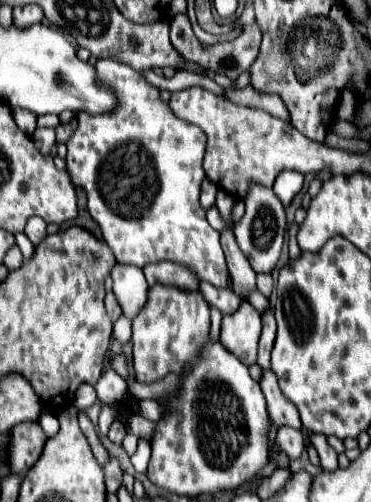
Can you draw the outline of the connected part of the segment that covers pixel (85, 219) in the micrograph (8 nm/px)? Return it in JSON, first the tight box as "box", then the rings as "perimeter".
{"box":[62,188,100,238],"perimeter":[[[78,188],[78,216],[76,216],[76,220],[72,220],[72,222],[66,222],[62,228],[68,228],[68,226],[82,226],[82,228],[86,228],[88,232],[92,232],[94,236],[98,236],[100,238],[100,228],[98,228],[98,224],[92,220],[92,216],[90,216],[90,212],[88,212],[88,208],[86,208],[86,194],[84,194],[84,190],[82,188]]]}

